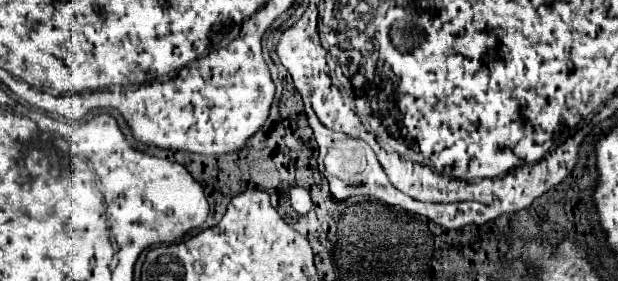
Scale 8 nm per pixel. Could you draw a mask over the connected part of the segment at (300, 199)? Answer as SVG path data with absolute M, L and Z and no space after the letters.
M294 186L290 190L290 202L292 202L292 208L298 212L298 214L308 214L312 210L312 200L310 200L310 194L300 188L300 186Z

